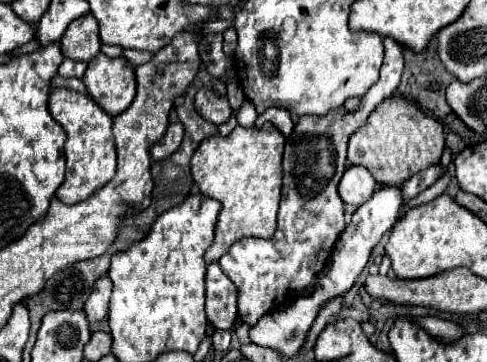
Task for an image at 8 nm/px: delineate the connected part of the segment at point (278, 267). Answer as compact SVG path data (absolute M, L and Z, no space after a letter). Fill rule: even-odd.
M383 39L385 59L379 81L363 95L355 113L343 107L325 117L301 117L287 137L283 155L283 189L279 207L279 227L271 239L241 239L219 259L221 271L239 287L239 317L255 325L271 309L295 299L309 289L325 269L331 249L345 229L343 201L337 193L339 179L347 169L347 141L373 109L393 95L403 73L403 49L391 39Z

